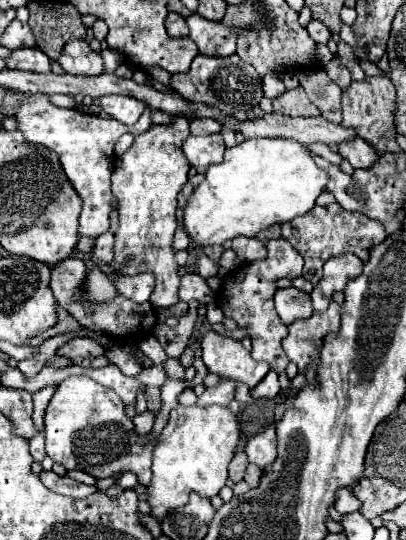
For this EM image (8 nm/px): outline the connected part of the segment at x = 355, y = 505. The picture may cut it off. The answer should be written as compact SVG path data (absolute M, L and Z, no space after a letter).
M339 488L339 492L335 494L335 508L339 514L351 514L361 508L361 502L353 496L349 488Z

